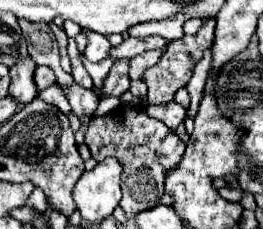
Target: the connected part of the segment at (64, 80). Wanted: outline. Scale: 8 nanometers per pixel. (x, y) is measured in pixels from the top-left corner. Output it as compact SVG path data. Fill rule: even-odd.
M19 21L19 25L21 25L21 31L25 33L31 59L33 59L37 65L47 65L47 67L51 67L56 74L59 85L72 85L74 82L72 75L66 73L61 65L59 65L57 39L55 39L53 31L49 29L49 25L29 23L29 21Z

